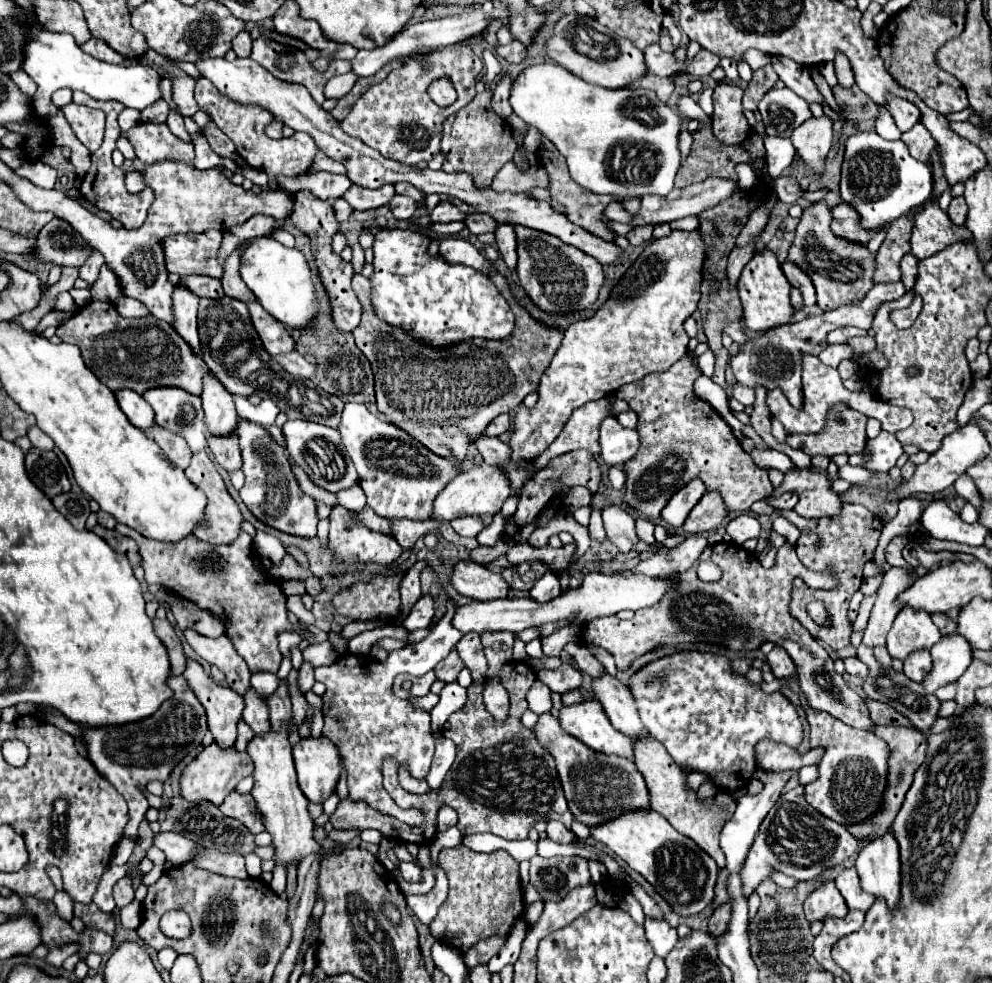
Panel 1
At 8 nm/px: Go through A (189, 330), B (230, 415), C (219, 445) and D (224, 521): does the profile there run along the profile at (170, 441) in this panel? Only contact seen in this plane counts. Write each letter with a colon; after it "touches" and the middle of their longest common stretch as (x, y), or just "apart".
A: apart
B: apart
C: apart
D: touches (189, 461)

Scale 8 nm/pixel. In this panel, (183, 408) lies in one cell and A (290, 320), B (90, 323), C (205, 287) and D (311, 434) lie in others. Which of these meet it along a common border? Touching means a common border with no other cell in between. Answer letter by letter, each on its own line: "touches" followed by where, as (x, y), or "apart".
A: apart
B: touches (172, 386)
C: apart
D: apart

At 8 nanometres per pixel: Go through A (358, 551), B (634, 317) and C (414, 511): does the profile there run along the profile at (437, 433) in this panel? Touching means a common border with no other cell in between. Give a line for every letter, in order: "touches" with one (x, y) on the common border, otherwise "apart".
A: apart
B: touches (550, 362)
C: touches (421, 442)

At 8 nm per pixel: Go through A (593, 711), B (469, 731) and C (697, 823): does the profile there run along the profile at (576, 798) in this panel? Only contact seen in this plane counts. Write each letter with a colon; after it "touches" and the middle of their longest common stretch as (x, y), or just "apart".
A: touches (589, 746)
B: touches (560, 780)
C: touches (643, 781)

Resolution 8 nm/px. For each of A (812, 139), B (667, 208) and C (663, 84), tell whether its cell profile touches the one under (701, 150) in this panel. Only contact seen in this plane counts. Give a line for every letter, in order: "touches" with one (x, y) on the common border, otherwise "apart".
A: apart
B: touches (711, 176)
C: apart

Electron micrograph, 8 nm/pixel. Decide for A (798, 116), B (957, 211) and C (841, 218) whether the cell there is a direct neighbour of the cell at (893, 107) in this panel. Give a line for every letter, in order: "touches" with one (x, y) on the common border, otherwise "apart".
A: apart
B: apart
C: apart

